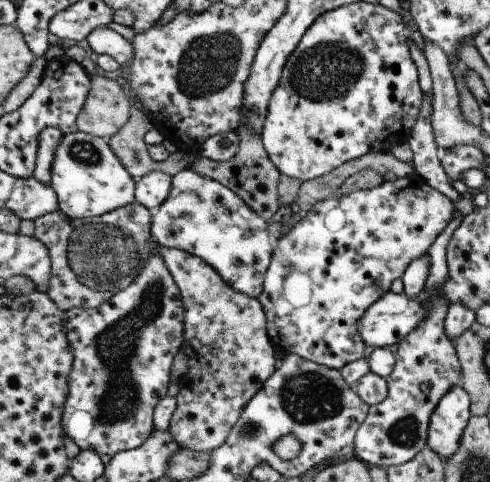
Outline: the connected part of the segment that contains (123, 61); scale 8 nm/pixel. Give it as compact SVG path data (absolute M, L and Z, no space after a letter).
M99 27L92 30L83 43L92 56L106 54L118 62L121 69L126 69L128 62L132 62L135 55L133 43L110 28Z

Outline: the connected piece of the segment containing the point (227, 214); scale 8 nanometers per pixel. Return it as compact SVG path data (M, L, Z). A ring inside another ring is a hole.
M184 169L173 177L170 195L153 211L151 220L151 239L159 247L184 250L212 266L236 292L250 298L260 296L274 241L268 234L268 222L230 188Z

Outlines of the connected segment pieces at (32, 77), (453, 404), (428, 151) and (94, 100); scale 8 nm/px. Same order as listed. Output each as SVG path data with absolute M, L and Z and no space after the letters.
M37 58L32 62L27 76L25 76L11 91L4 103L2 113L10 114L18 110L36 88L38 88L46 69L46 59Z
M460 385L452 386L436 406L428 426L428 444L442 460L450 458L471 418L470 398Z
M423 94L422 108L420 108L416 124L412 128L412 136L407 141L414 153L412 163L415 167L415 173L428 186L437 189L448 200L460 200L461 195L454 189L444 172L444 168L440 166L441 151L434 142L434 134L432 134L432 126L430 126L432 101L428 94Z
M95 74L90 76L90 92L86 98L84 107L77 117L78 131L90 134L94 137L102 137L109 140L115 136L130 119L130 100L126 88L122 88L115 78L104 78Z

